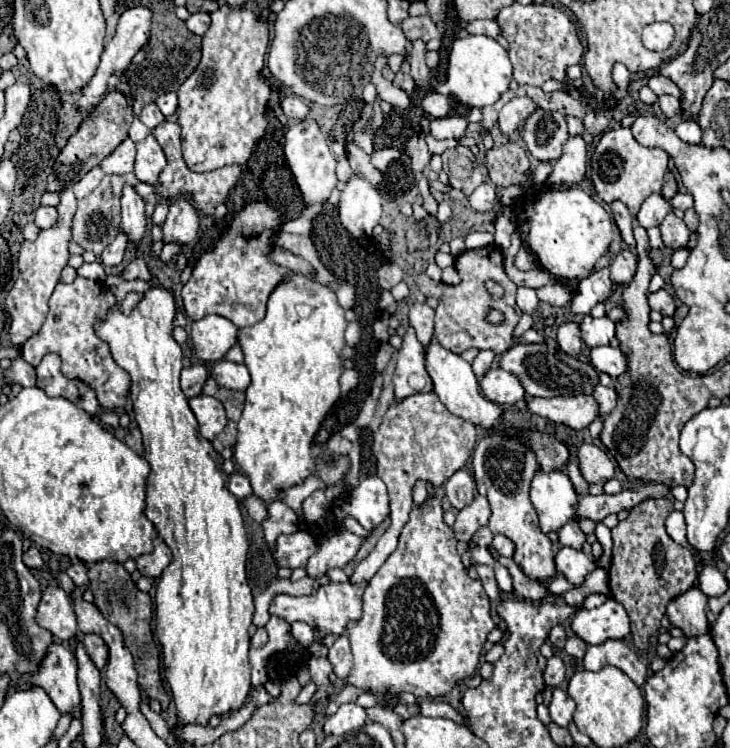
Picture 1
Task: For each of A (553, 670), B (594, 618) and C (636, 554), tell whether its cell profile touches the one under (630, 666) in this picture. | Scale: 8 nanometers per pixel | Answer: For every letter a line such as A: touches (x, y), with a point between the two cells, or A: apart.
A: apart
B: touches (608, 639)
C: touches (634, 646)

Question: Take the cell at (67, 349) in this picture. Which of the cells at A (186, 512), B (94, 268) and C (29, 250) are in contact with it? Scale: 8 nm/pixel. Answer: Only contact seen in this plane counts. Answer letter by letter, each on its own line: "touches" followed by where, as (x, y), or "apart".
A: touches (110, 350)
B: touches (90, 279)
C: touches (45, 317)

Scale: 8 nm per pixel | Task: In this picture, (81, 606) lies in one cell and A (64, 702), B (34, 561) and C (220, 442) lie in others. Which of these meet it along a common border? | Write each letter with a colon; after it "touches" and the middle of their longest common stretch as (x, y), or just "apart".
A: apart
B: apart
C: apart

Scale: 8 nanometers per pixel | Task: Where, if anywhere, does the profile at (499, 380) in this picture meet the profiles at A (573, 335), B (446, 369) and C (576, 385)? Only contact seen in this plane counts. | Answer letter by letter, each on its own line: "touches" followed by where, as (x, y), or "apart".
A: apart
B: touches (486, 396)
C: touches (513, 374)

